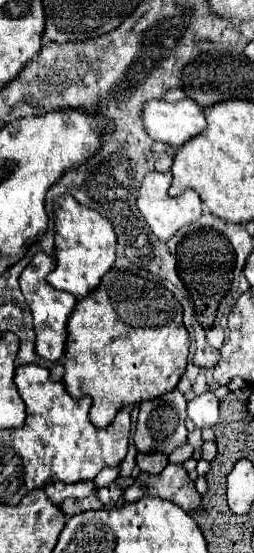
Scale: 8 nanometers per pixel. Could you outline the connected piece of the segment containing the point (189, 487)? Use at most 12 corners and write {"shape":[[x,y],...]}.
{"shape":[[169,463],[147,485],[125,491],[139,501],[155,493],[185,511],[201,507],[201,495],[183,465]]}

